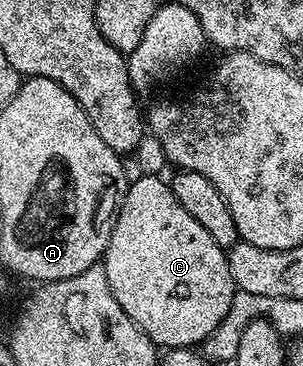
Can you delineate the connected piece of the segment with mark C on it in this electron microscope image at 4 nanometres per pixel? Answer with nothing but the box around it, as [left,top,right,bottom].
[103,172,235,348]

